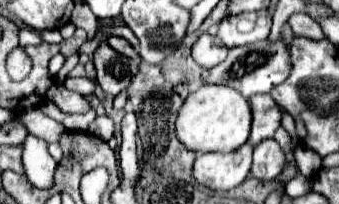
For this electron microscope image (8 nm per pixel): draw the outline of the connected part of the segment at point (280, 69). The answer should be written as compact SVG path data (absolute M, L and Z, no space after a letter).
M259 41L253 45L245 45L245 47L235 47L229 49L229 55L223 63L219 63L217 67L211 67L207 71L207 77L203 83L207 85L227 85L237 89L241 95L245 95L247 99L257 95L257 93L269 93L273 87L277 87L283 79L287 79L291 69L289 63L289 49L279 41L279 43L269 43Z

